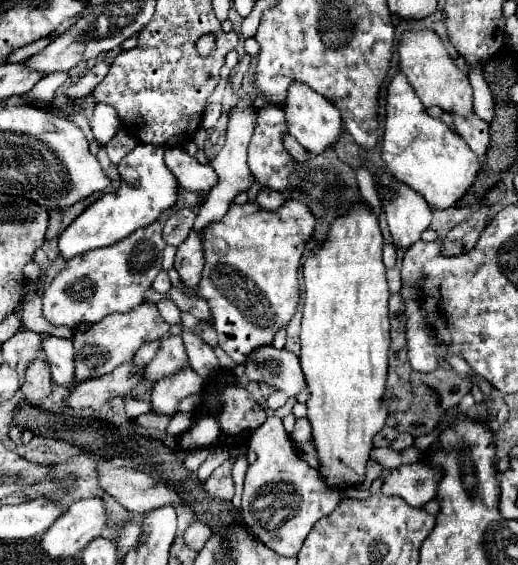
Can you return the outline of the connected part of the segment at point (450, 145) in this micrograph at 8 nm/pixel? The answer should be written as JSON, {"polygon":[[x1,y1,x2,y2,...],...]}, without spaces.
{"polygon":[[401,72,391,82,387,96,381,158,385,160,387,170,399,182,419,192,435,210,455,208,473,186,481,168,481,158,473,154,473,150,461,140,459,134,453,134,439,118,427,116,425,106,419,102]]}

